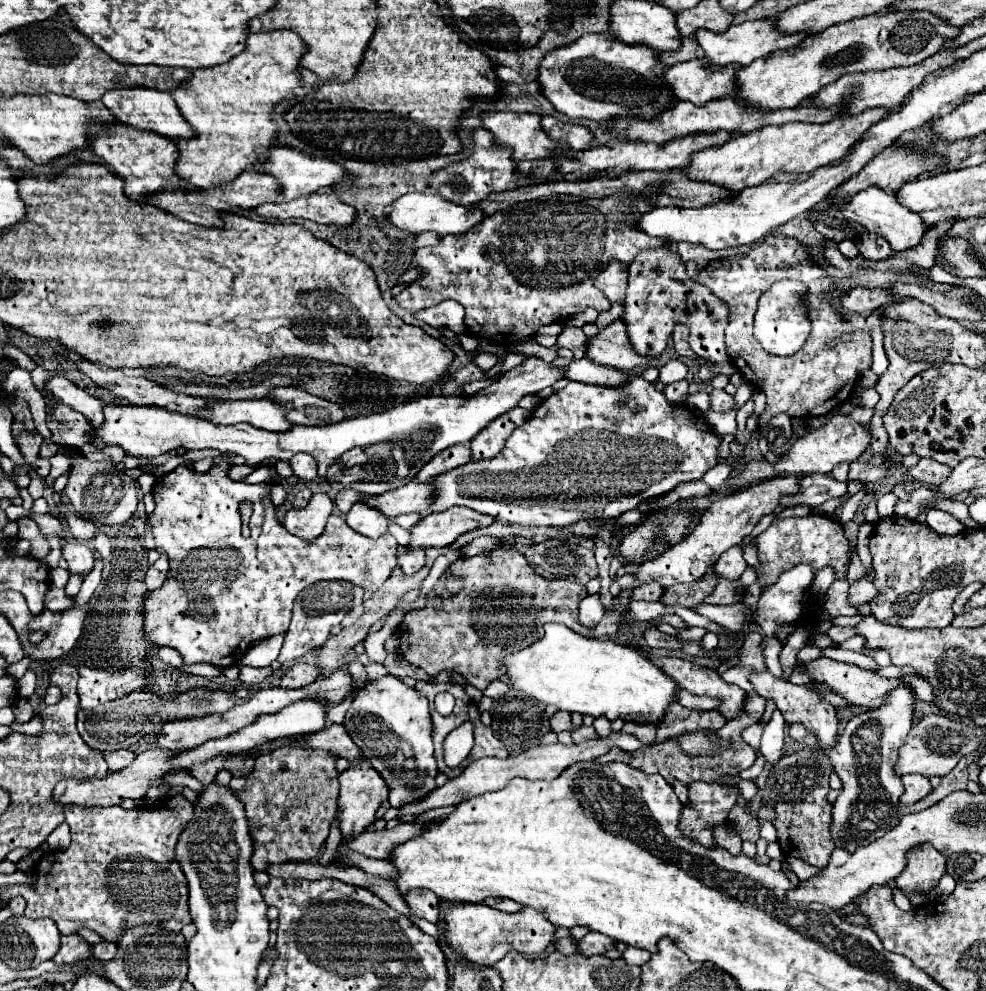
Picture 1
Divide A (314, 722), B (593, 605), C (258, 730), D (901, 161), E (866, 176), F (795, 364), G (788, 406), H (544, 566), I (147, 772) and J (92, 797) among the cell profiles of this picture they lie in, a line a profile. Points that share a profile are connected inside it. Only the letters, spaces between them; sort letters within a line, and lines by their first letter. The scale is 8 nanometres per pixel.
A C
B
D E
F G
H
I J

